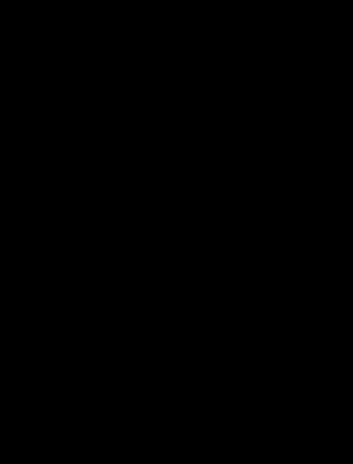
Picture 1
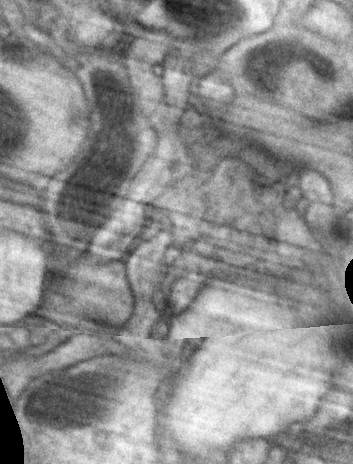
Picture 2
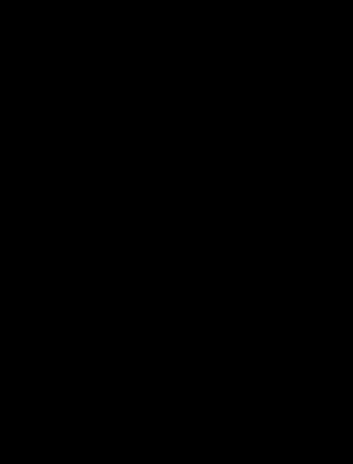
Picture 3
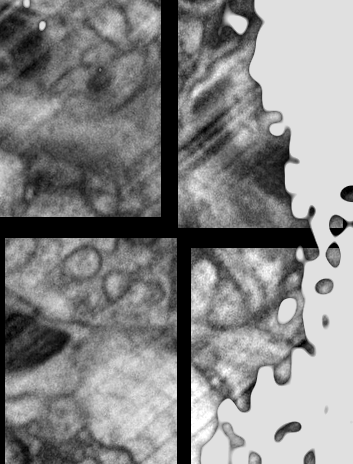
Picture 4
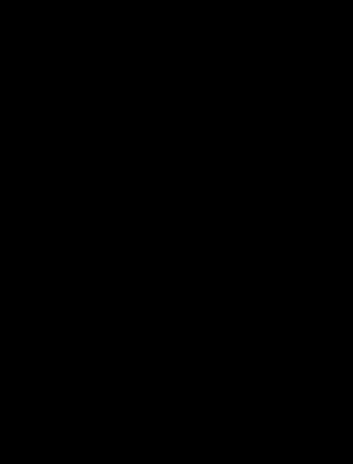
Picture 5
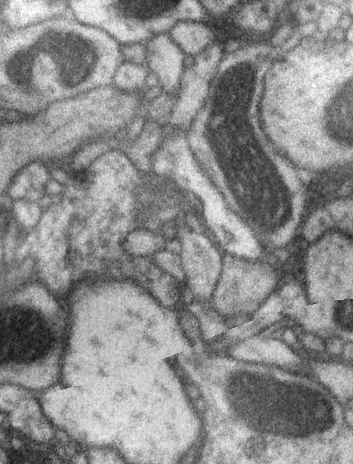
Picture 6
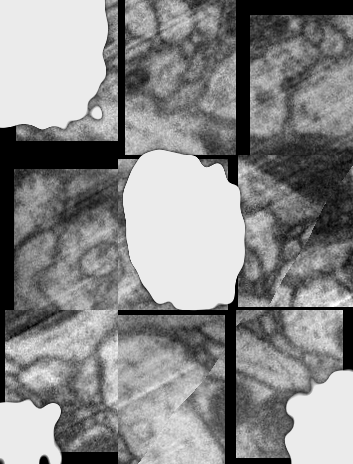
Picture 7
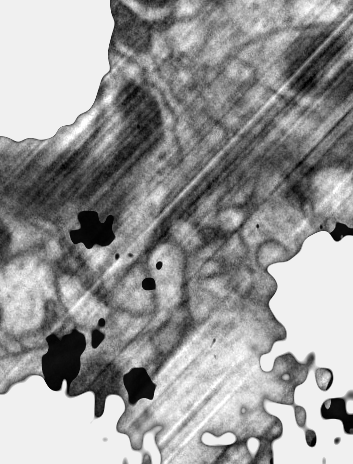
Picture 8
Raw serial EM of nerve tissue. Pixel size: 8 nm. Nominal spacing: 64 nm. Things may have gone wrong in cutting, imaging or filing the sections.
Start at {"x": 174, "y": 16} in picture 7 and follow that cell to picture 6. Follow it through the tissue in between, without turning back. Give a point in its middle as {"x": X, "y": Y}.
{"x": 192, "y": 38}

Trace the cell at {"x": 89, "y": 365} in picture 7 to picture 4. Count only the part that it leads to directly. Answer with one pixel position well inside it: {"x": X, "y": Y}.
{"x": 66, "y": 417}

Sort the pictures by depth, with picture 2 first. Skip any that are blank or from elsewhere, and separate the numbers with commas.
2, 6, 8, 4, 7

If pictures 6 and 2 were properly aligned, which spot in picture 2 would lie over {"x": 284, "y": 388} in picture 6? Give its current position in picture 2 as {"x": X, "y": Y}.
{"x": 73, "y": 382}

